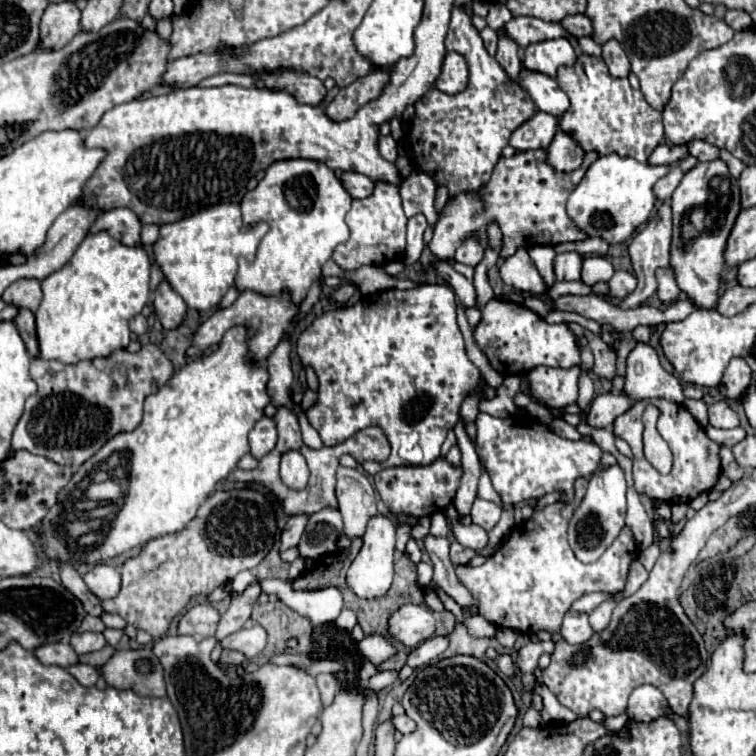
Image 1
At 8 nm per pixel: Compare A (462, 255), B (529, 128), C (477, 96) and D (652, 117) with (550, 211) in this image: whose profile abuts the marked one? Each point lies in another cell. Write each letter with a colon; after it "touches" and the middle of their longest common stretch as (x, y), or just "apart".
A: touches (466, 238)
B: touches (530, 149)
C: touches (483, 185)
D: touches (594, 151)

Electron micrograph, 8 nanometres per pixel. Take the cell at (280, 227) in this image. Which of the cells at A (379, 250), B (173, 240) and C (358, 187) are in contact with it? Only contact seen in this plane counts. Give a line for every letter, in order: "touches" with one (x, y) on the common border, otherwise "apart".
A: touches (348, 229)
B: touches (250, 226)
C: touches (344, 187)

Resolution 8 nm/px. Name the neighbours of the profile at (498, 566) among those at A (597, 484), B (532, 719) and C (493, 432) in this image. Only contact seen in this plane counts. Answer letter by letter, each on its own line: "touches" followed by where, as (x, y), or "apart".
A: touches (567, 534)
B: apart
C: touches (573, 490)

